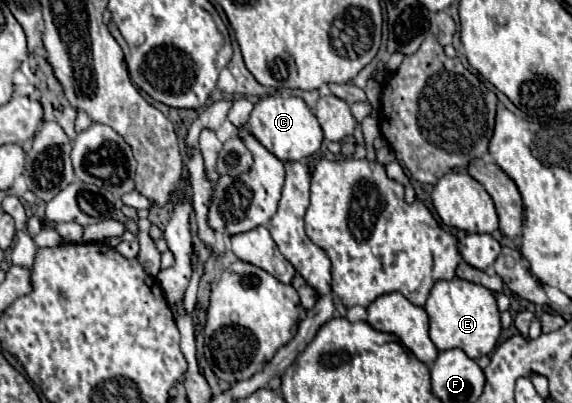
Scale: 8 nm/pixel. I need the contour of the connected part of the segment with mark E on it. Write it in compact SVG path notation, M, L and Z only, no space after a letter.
M453 278L449 282L441 280L433 286L423 308L429 314L429 338L437 350L459 348L469 358L477 360L481 356L487 356L499 340L501 322L495 296L479 284L461 278Z

